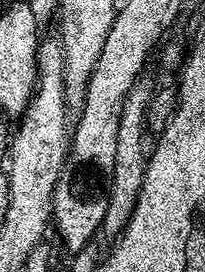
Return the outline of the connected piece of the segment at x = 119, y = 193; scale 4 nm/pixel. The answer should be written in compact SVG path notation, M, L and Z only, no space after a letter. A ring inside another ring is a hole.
M136 84L126 97L121 112L121 125L117 132L117 145L113 175L110 177L109 207L106 208L105 220L101 227L102 233L115 239L123 233L128 221L132 218L133 208L136 207L137 196L143 186L144 168L146 166L147 152L143 150L143 136L145 137L145 112L152 98L152 87Z

